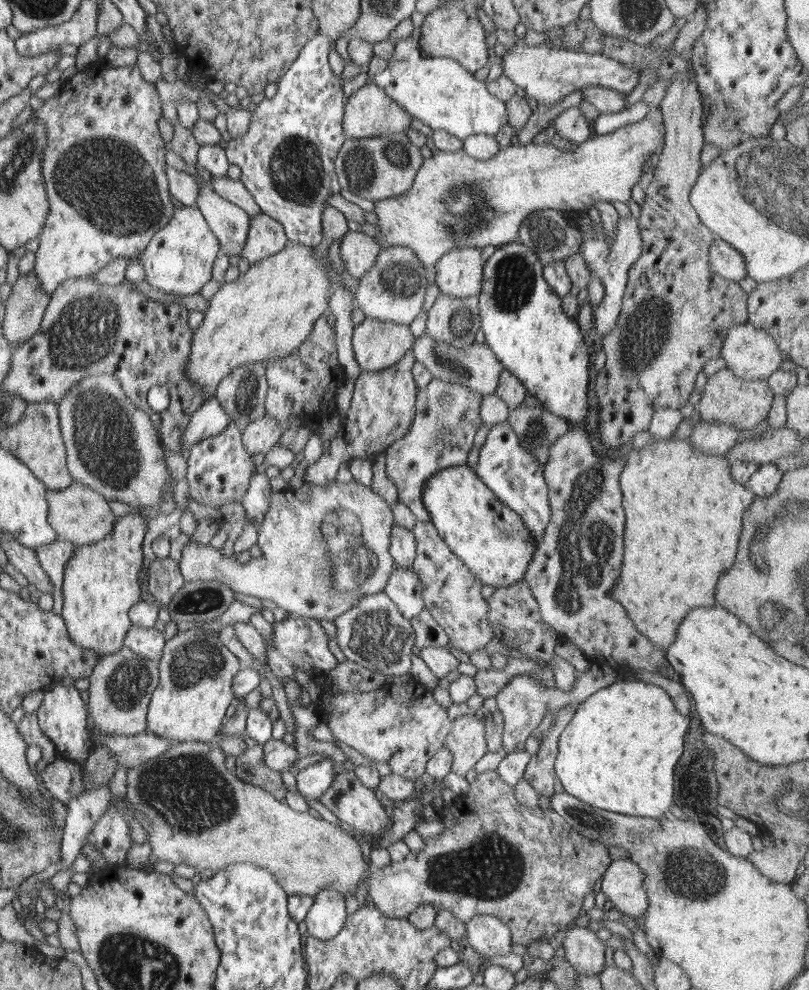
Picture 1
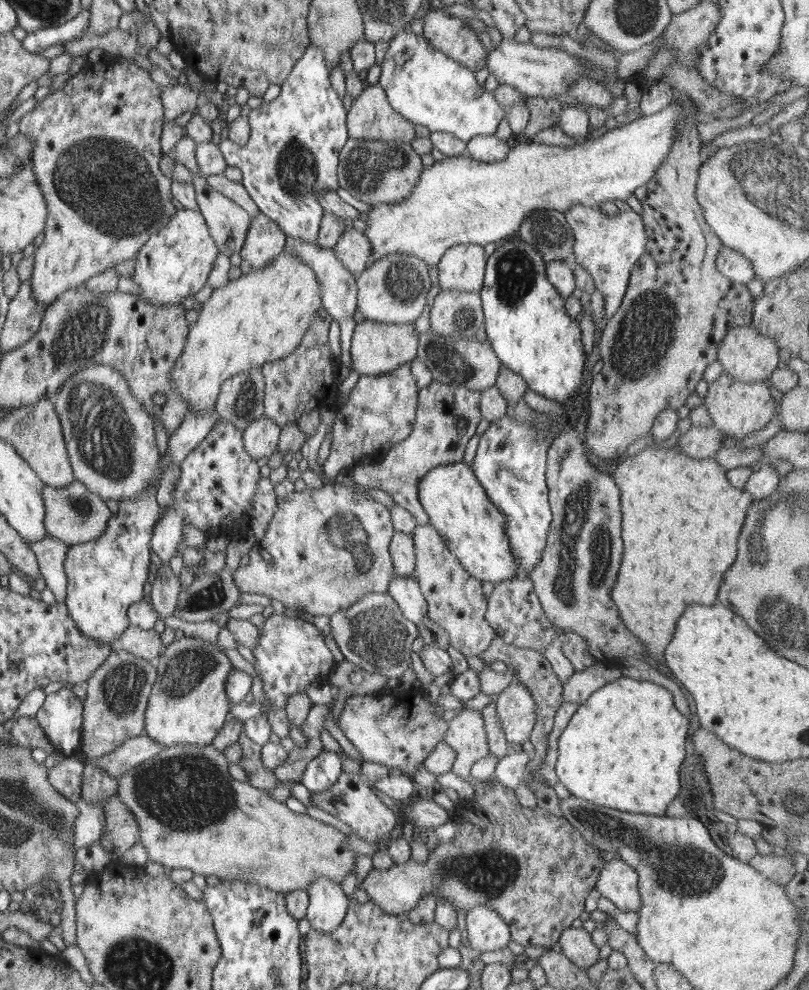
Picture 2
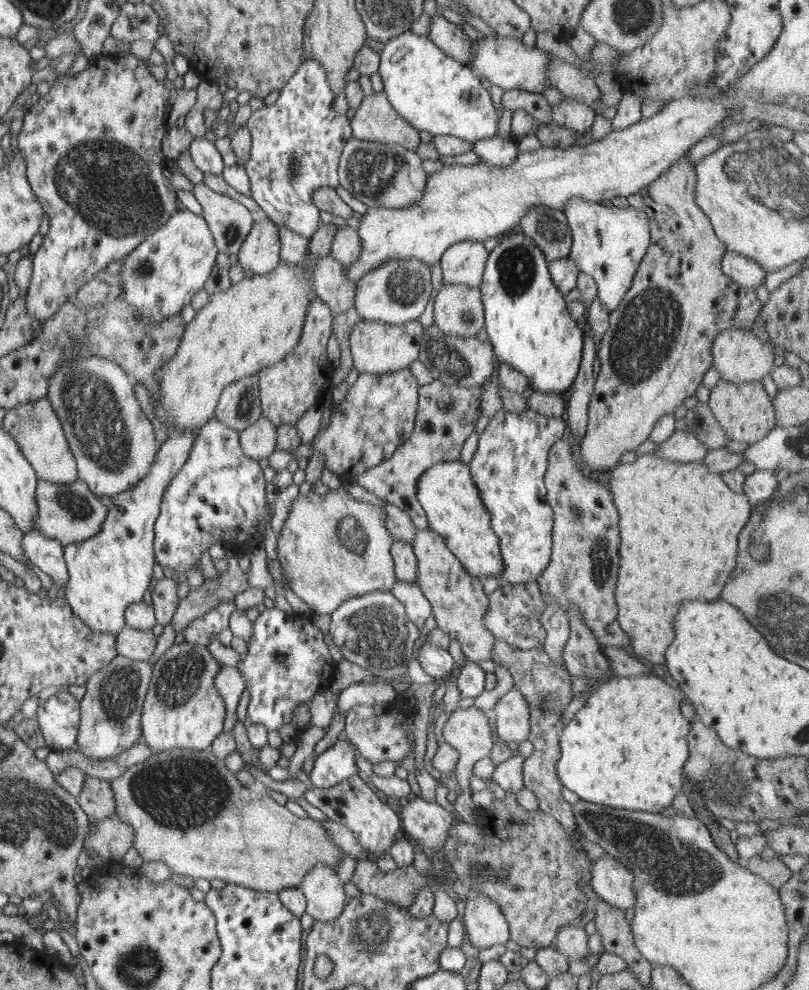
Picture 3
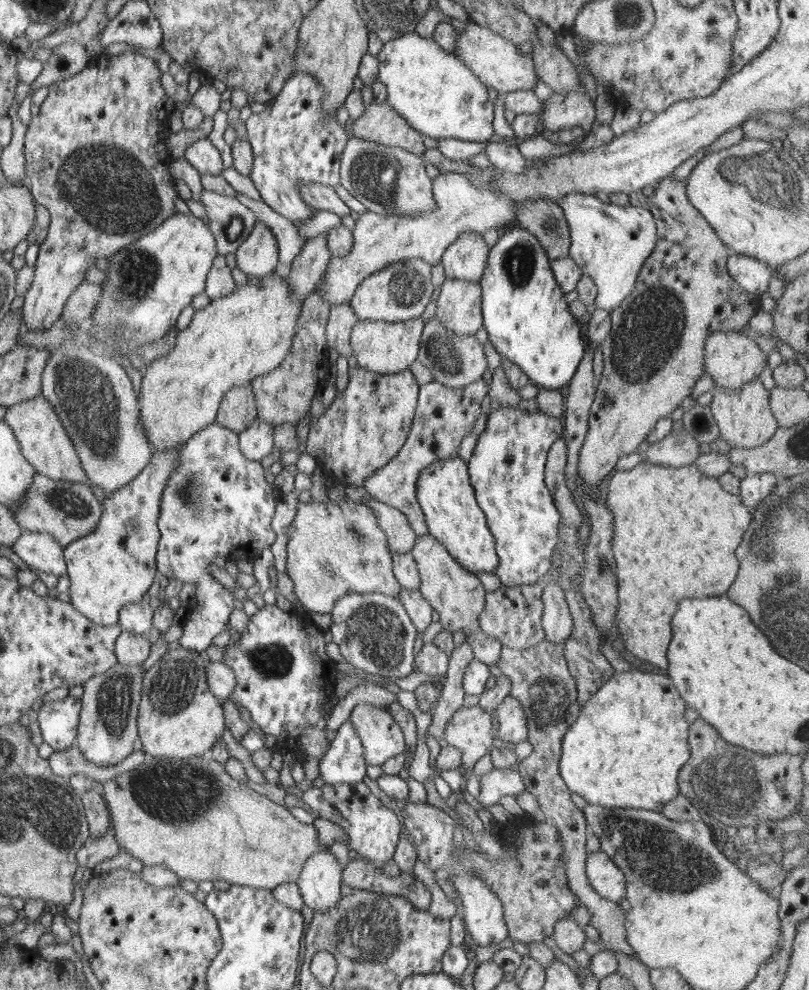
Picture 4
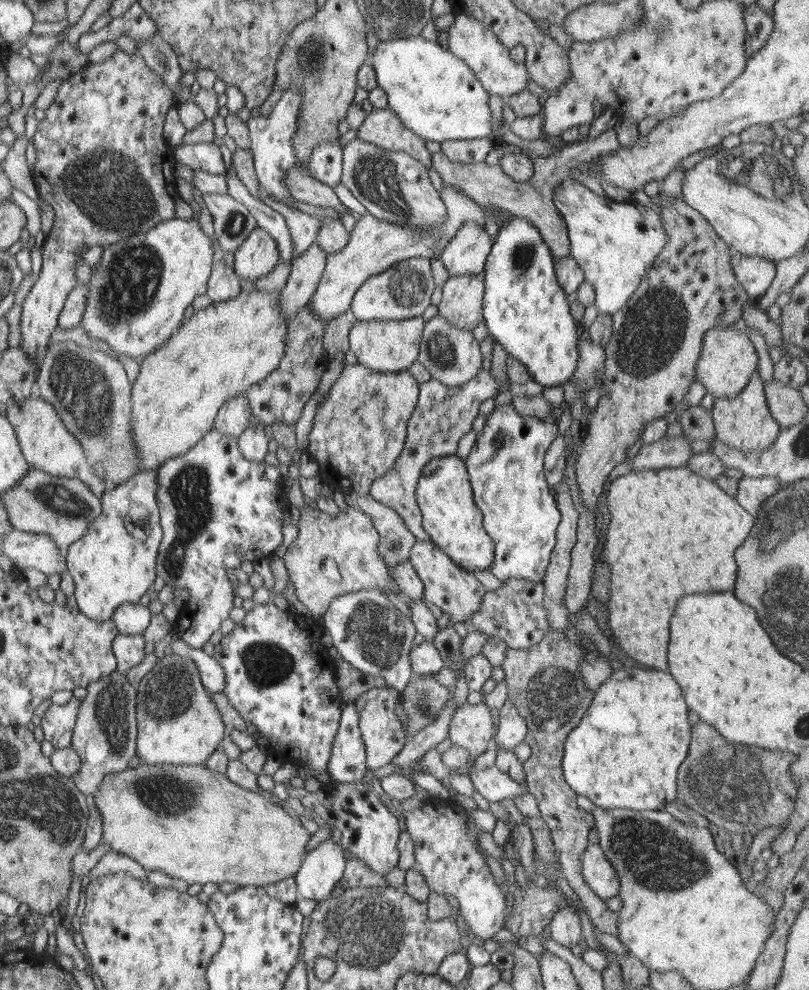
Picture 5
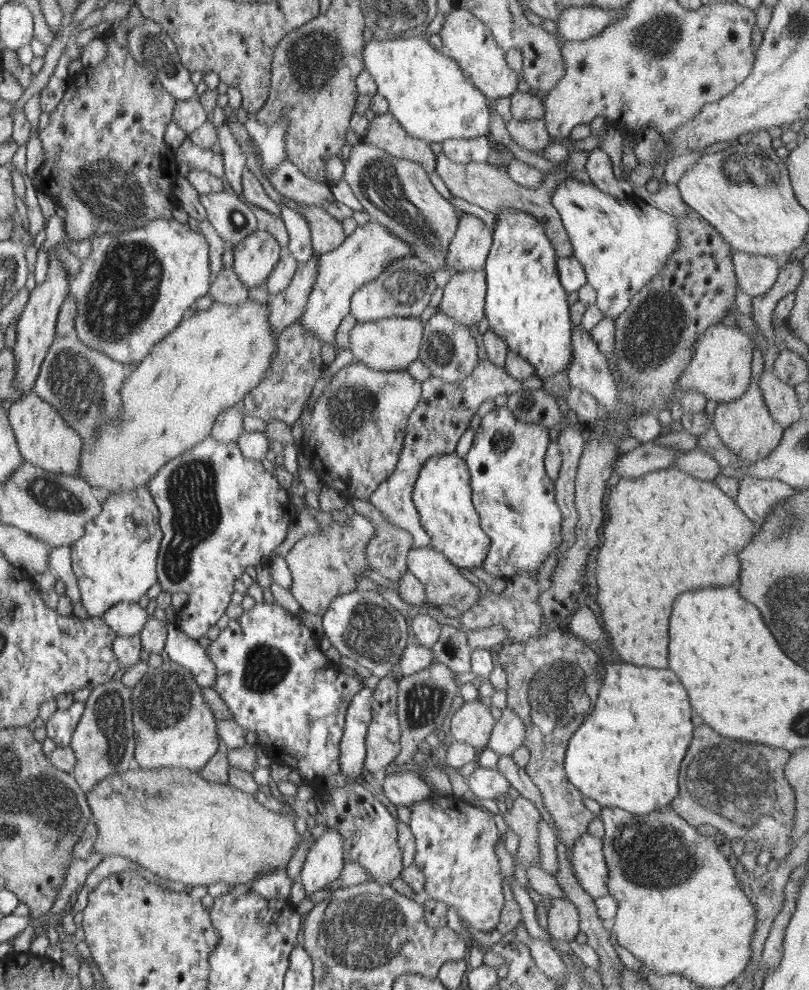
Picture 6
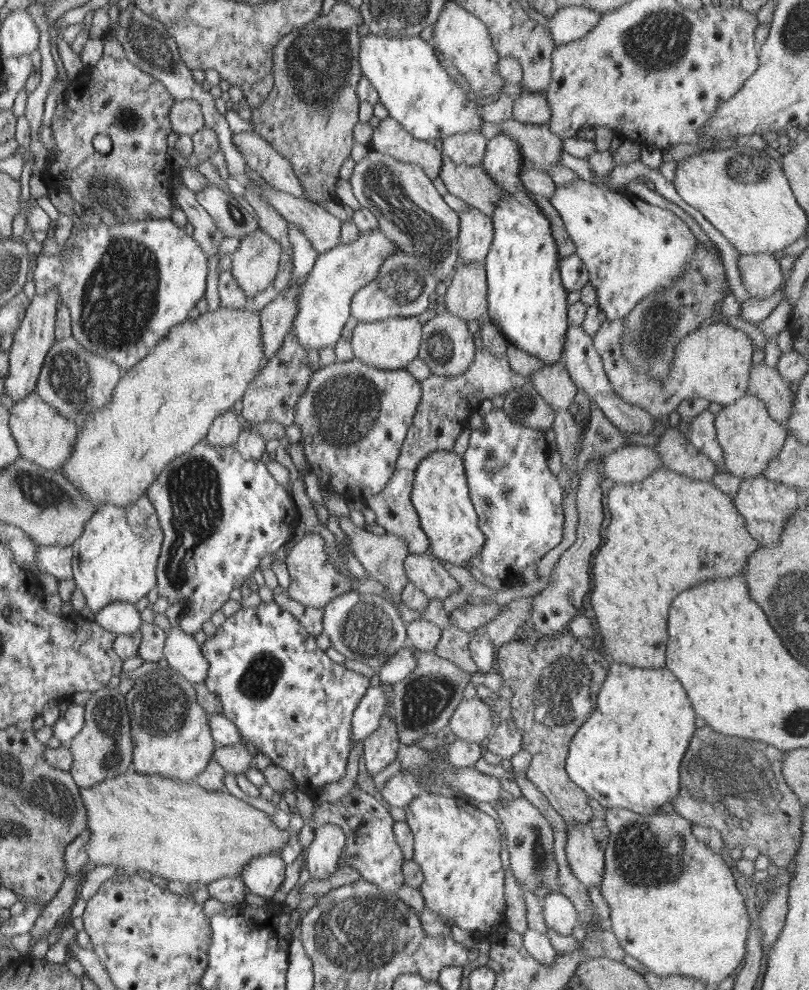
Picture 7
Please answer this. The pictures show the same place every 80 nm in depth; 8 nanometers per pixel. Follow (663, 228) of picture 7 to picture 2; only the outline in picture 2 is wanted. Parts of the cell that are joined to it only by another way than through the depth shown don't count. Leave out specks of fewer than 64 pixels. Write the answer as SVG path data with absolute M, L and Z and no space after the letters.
M582 204L571 205L563 213L574 238L570 260L589 273L594 289L601 293L604 302L603 320L609 320L619 308L633 264L645 249L646 236L641 215L630 208L617 214L605 215L598 206Z

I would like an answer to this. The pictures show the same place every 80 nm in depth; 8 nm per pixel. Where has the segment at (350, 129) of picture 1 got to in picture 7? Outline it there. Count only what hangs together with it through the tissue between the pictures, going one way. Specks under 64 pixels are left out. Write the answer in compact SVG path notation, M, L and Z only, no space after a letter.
M384 118L372 129L370 149L401 162L416 164L429 180L438 177L442 154L432 142L413 138L396 120Z

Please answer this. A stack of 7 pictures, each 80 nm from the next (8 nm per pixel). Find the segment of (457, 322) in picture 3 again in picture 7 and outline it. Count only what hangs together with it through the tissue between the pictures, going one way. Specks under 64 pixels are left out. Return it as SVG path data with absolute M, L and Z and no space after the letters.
M462 264L455 268L443 296L444 309L459 320L473 321L486 315L484 264Z

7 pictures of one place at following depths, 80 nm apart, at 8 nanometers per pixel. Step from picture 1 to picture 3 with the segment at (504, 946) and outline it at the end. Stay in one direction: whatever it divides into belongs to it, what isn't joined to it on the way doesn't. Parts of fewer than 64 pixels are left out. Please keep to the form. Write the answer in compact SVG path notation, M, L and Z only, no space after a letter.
M469 889L462 916L467 940L479 950L508 942L508 926L499 905L485 893Z

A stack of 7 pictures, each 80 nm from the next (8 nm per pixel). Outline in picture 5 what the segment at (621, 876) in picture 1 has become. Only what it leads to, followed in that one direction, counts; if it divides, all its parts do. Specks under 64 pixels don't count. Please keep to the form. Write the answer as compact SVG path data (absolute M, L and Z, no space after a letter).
M587 843L579 855L581 877L595 896L605 900L618 895L619 877L603 856L598 843Z

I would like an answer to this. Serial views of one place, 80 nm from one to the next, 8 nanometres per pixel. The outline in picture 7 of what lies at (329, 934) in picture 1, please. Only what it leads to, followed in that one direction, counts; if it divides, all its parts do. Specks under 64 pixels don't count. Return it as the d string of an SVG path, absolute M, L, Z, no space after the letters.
M320 824L313 830L313 839L306 848L305 868L309 880L327 880L341 865L345 837L341 828L334 824Z

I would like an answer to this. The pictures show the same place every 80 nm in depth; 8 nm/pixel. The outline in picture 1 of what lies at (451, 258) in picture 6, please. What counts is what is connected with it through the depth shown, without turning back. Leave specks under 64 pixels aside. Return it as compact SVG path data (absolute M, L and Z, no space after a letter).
M460 247L441 256L435 268L435 285L443 295L477 296L481 287L481 249Z

